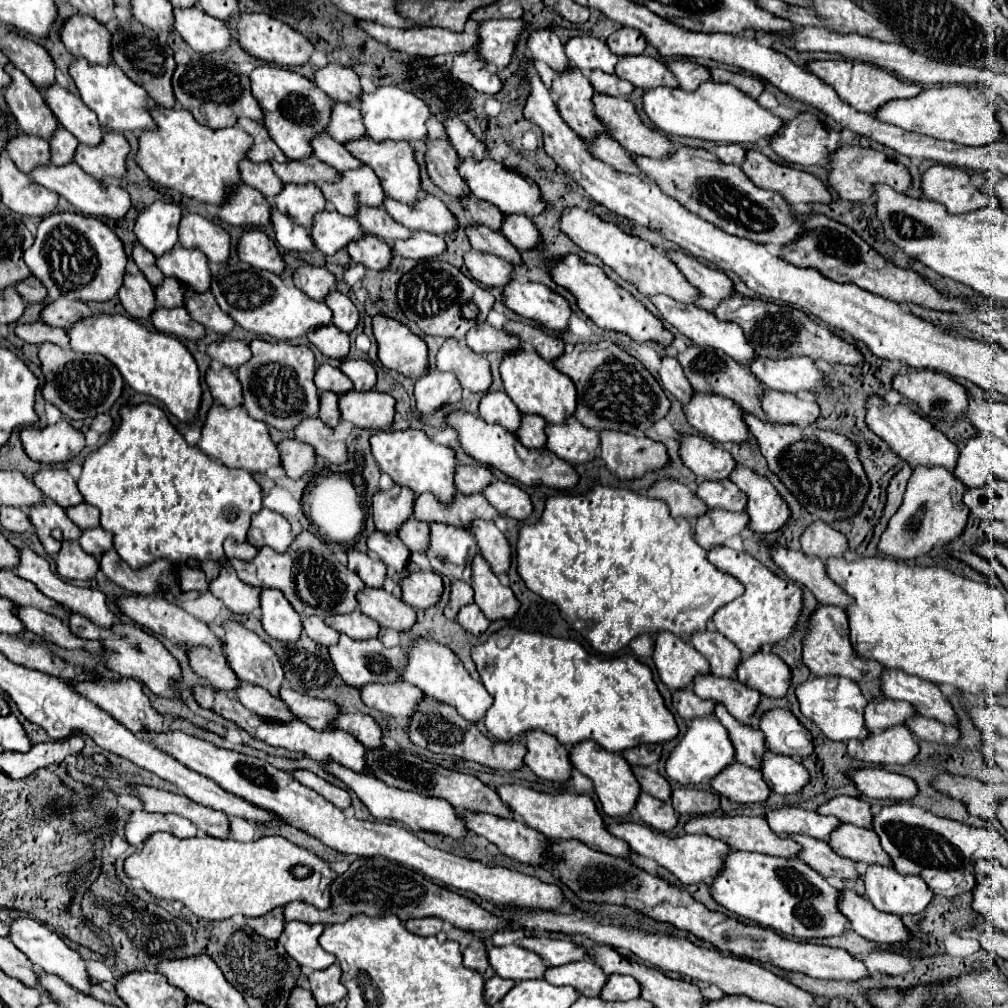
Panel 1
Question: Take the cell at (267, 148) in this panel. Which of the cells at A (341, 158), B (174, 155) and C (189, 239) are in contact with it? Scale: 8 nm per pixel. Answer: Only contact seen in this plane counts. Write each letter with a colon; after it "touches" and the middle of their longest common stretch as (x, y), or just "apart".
A: apart
B: touches (249, 135)
C: apart

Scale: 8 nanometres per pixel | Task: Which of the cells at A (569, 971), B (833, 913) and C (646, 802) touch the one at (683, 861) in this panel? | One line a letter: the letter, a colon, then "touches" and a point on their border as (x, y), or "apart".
A: apart
B: touches (722, 866)
C: touches (653, 828)

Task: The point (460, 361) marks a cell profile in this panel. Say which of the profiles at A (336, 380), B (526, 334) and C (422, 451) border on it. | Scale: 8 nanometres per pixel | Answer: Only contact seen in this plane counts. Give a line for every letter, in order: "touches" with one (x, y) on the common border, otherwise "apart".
A: apart
B: apart
C: apart

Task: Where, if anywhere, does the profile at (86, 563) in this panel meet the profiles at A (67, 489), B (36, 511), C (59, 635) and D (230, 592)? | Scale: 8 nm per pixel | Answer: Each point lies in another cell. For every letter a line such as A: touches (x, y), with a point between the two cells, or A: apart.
A: apart
B: touches (59, 540)
C: apart
D: apart

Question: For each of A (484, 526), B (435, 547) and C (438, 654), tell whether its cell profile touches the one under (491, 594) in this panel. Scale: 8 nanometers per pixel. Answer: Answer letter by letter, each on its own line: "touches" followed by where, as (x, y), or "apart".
A: touches (489, 565)
B: touches (470, 565)
C: apart

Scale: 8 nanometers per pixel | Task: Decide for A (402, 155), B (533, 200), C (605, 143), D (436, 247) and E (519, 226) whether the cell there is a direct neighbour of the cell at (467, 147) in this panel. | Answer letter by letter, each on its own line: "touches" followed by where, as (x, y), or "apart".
A: apart
B: touches (474, 158)
C: apart
D: apart
E: apart

